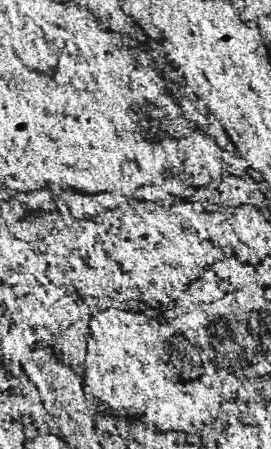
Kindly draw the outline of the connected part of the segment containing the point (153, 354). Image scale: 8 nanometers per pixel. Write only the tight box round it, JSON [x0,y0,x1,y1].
[84,309,220,433]

